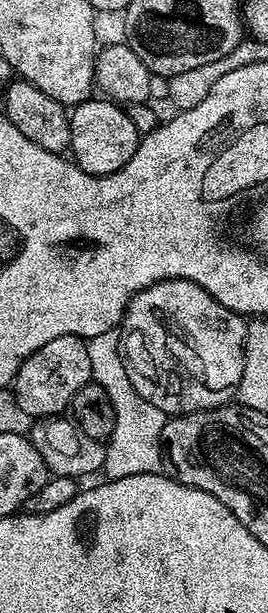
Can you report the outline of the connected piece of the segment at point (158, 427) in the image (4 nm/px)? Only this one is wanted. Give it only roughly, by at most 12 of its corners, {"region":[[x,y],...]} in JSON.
{"region":[[122,332],[88,340],[92,382],[113,404],[107,479],[163,467],[164,411],[129,381]]}

